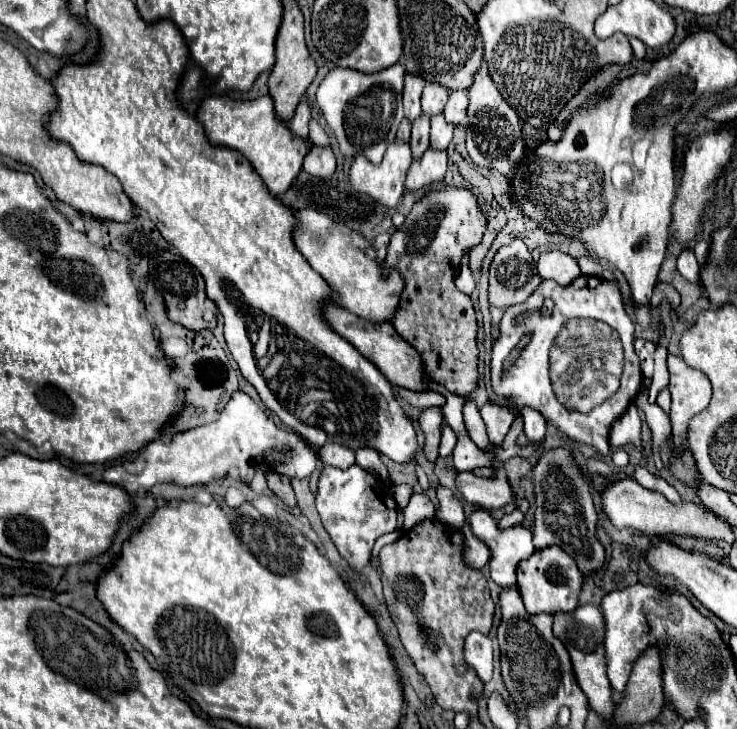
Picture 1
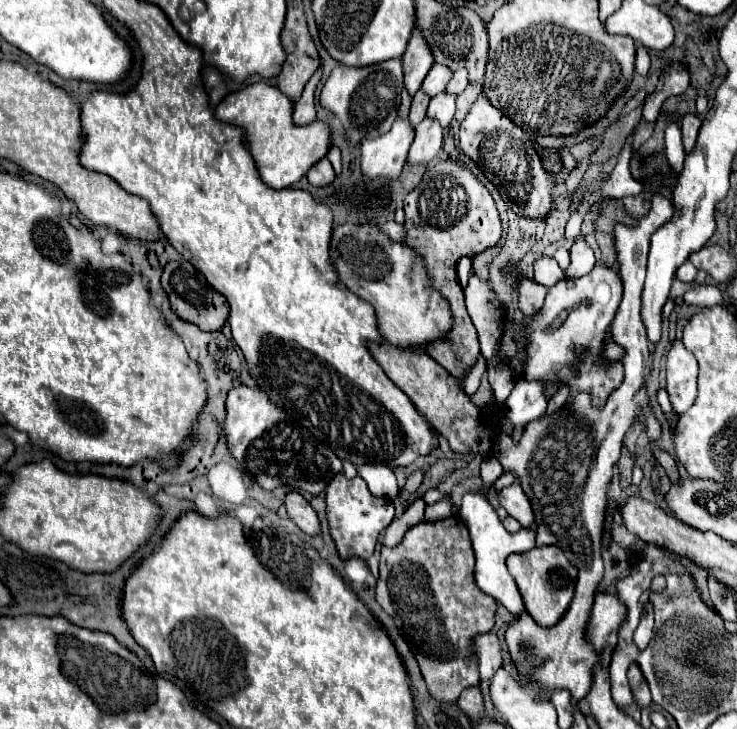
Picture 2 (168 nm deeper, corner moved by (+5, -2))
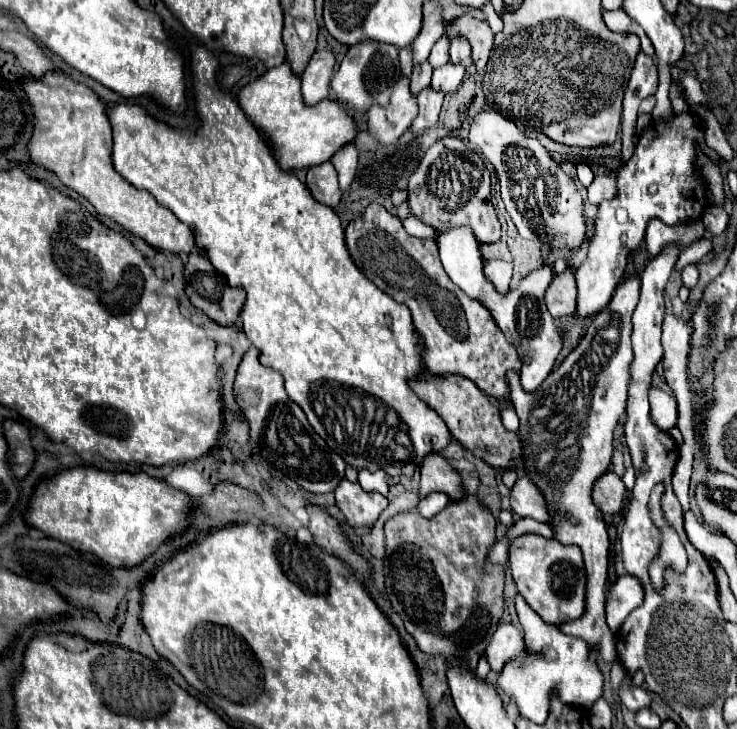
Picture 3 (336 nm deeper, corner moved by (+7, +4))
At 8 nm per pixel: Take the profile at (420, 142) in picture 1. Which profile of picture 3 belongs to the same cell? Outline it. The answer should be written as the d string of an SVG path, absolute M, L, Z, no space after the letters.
M424 62L424 66L414 68L414 72L410 76L410 90L414 96L418 96L424 88L430 86L430 76L432 76L432 68L428 66L428 62Z

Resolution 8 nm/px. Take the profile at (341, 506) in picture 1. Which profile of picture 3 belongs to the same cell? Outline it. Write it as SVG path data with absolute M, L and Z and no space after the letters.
M344 478L336 486L334 494L336 494L336 506L344 514L350 528L360 538L364 538L372 530L374 522L388 506L388 500L384 496L364 492L358 482L350 482L348 478Z

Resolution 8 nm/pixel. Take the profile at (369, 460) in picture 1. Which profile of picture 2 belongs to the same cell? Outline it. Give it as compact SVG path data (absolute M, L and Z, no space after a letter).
M364 464L364 466L358 466L358 474L366 482L372 496L386 498L386 500L394 500L398 496L400 488L396 484L396 476L394 476L390 466L386 466L386 464L376 464L376 466Z

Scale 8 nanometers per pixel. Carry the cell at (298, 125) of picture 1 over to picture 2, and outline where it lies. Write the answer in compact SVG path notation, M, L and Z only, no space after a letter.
M322 68L316 70L316 74L310 78L310 82L306 84L302 98L294 104L294 122L296 124L310 124L316 120L316 106L314 106L314 92L316 86L322 78Z

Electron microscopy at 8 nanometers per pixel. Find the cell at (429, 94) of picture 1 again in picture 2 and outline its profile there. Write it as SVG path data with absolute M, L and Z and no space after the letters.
M434 64L434 66L430 68L430 72L428 72L428 76L424 78L422 90L424 90L428 96L434 96L434 94L442 92L442 88L446 88L450 76L452 76L450 68L446 68L444 64Z

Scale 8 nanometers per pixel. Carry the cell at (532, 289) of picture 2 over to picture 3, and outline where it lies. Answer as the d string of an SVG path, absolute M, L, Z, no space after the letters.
M564 270L554 276L550 286L546 288L544 302L552 318L562 318L574 314L576 308L576 282L570 270Z

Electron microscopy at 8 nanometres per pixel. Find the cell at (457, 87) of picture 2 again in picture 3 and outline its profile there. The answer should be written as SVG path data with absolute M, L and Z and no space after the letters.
M454 38L450 42L450 62L452 64L470 64L470 44L464 38Z

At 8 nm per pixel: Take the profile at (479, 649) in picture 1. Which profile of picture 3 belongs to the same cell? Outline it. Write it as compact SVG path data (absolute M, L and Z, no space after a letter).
M498 624L488 648L486 658L494 672L500 672L502 666L522 652L522 634L512 624Z

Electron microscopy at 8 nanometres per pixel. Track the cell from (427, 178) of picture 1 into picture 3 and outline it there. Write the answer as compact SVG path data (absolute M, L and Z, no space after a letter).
M426 88L418 94L418 116L416 116L416 122L412 122L414 134L426 132L432 126L436 126L438 114L442 108L442 100L444 100L444 94L436 94L430 88Z

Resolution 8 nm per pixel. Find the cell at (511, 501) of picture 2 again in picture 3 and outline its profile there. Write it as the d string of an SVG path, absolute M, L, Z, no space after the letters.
M520 476L514 484L514 488L510 490L510 502L512 502L512 512L518 514L520 518L534 518L540 522L550 522L546 506L544 506L544 496L540 494L540 490L536 490L536 486L532 486L532 482L528 482L528 478Z

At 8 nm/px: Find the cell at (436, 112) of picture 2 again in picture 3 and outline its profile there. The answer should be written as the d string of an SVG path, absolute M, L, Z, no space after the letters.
M448 64L434 72L432 76L432 90L452 94L460 88L464 78L464 66L462 64Z

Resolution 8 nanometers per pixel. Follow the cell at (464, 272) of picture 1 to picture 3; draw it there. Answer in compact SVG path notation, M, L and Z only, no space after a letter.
M490 260L484 264L484 276L496 288L496 292L506 294L510 278L512 278L512 264L502 260Z

